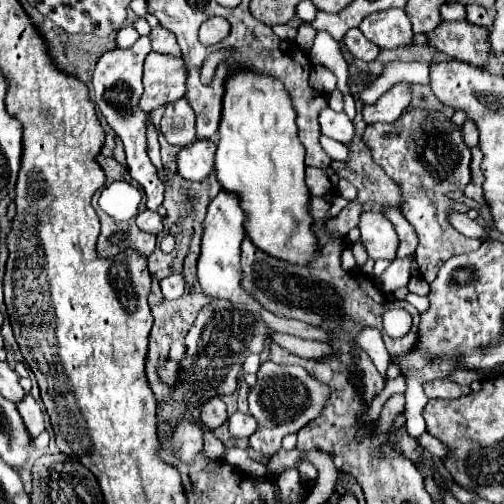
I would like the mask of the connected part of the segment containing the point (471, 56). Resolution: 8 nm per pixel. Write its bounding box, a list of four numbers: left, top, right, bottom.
[428,21,490,67]

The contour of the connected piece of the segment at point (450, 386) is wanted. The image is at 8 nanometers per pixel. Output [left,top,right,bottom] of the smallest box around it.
[424,379,470,399]

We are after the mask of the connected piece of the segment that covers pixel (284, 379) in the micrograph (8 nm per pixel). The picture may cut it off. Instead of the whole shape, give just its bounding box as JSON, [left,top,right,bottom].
[248,361,332,457]

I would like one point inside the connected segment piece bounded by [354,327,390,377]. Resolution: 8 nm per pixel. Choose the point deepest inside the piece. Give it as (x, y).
(370, 339)

